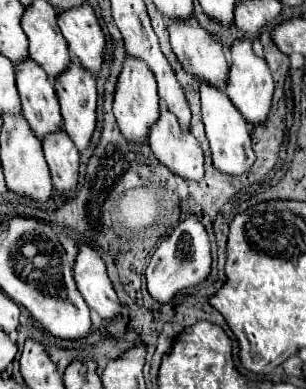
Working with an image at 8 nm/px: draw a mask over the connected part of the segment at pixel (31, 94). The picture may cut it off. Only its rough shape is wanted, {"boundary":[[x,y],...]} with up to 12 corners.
{"boundary":[[31,58],[19,64],[23,116],[43,142],[63,130],[57,92]]}

